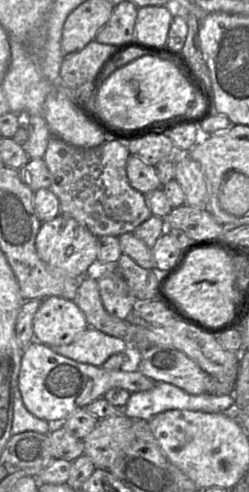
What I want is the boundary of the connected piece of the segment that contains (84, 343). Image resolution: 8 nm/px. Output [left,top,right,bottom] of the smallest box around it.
[51,327,127,367]

